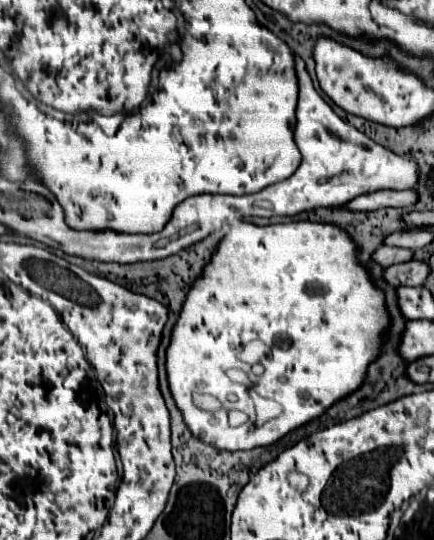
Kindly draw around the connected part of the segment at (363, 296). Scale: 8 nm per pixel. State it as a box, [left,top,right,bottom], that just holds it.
[166,221,390,451]

